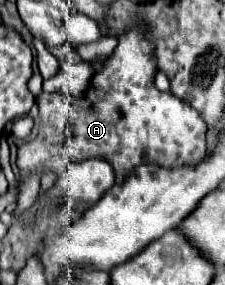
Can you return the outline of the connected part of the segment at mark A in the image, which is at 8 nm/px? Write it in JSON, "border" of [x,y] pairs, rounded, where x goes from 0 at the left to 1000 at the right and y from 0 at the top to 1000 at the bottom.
{"border":[[[618,70],[591,98],[547,112],[547,133],[529,133],[502,196],[484,196],[458,246],[404,274],[396,309],[360,351],[316,351],[271,323],[182,323],[164,337],[182,421],[227,428],[236,442],[280,421],[289,449],[324,463],[324,484],[271,512],[236,512],[227,491],[138,491],[102,505],[76,554],[76,582],[102,625],[76,639],[76,653],[102,646],[111,618],[147,589],[182,604],[236,596],[280,611],[316,568],[351,568],[404,547],[458,547],[493,561],[520,639],[547,639],[556,618],[618,575],[787,589],[813,575],[876,575],[920,540],[920,435],[902,428],[893,400],[813,351],[689,309],[689,161],[653,147],[644,98],[653,84]]]}

